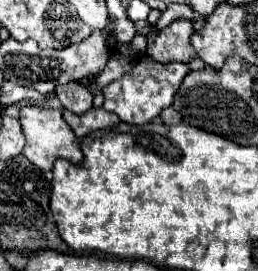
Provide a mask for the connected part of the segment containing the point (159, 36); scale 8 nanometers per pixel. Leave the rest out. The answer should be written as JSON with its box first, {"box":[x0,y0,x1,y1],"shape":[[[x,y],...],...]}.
{"box":[147,19,197,63],"shape":[[[177,19],[171,25],[163,29],[153,29],[147,39],[147,55],[153,57],[159,63],[189,63],[197,57],[193,45],[191,45],[191,35],[195,33],[193,23],[187,19]]]}

